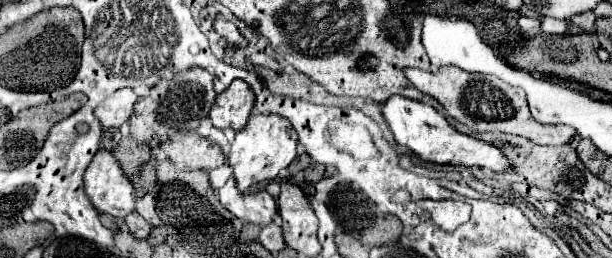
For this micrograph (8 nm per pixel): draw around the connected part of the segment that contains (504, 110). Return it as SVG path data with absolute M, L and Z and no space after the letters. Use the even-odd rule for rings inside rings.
M442 67L438 73L420 71L420 69L404 69L406 79L420 89L422 93L434 97L456 121L464 123L474 131L500 131L514 133L530 139L536 145L564 145L570 143L576 131L566 125L542 125L538 123L528 109L526 93L516 89L498 77L492 75L470 75L458 67Z

